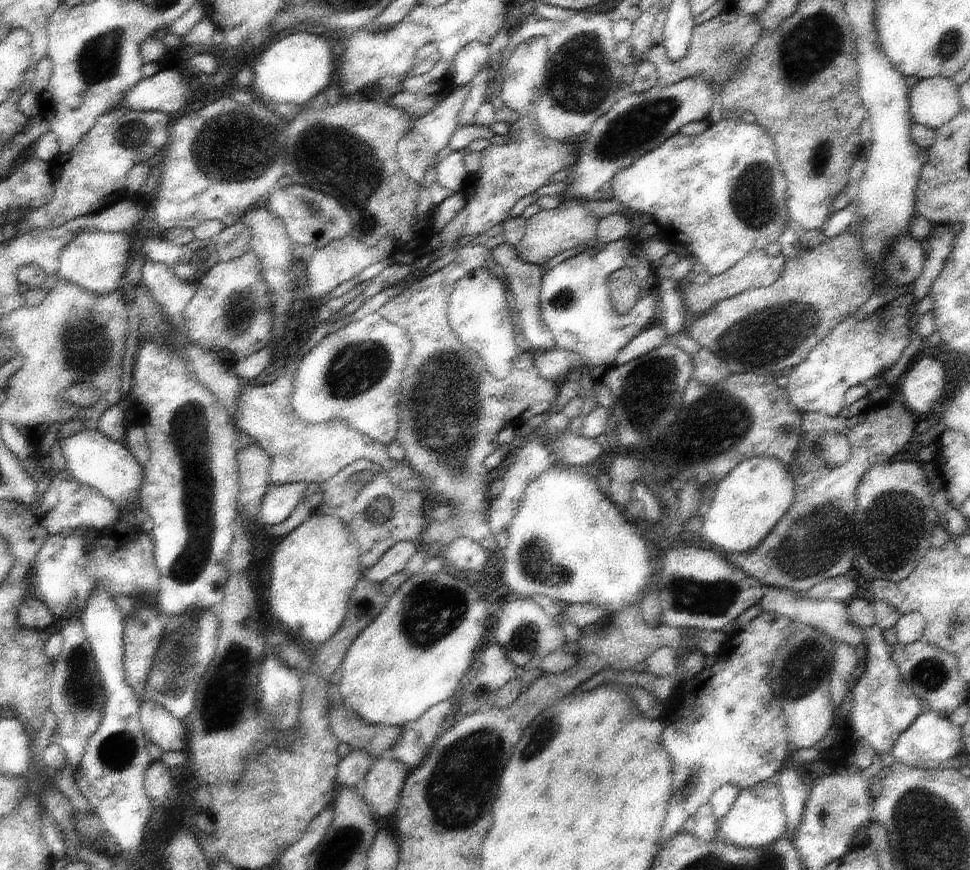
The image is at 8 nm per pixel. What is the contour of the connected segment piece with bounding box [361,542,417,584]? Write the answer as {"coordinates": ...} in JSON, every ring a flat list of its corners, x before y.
{"coordinates":[[397,542,373,566,363,568,361,578,381,584,389,576,401,572,415,554,417,554,417,546,413,542]]}

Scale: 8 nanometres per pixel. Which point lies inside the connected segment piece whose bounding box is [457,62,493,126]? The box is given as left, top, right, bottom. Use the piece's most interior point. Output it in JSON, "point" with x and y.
{"point":[479,92]}

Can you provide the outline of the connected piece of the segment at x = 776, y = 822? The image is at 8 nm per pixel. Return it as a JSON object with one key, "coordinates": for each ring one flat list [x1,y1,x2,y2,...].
{"coordinates":[[765,780,761,784,741,790,733,806,729,808,729,812,723,816,723,820,719,820,717,828,719,828,717,838,731,842,739,848,761,848,761,846,773,844,787,830,787,818,785,818,783,798,781,798,779,788,771,784,769,780]]}

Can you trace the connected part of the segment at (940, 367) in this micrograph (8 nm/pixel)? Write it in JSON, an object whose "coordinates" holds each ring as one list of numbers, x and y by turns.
{"coordinates":[[931,354,919,358,905,372,899,392,909,410,931,412,945,392,945,364]]}

